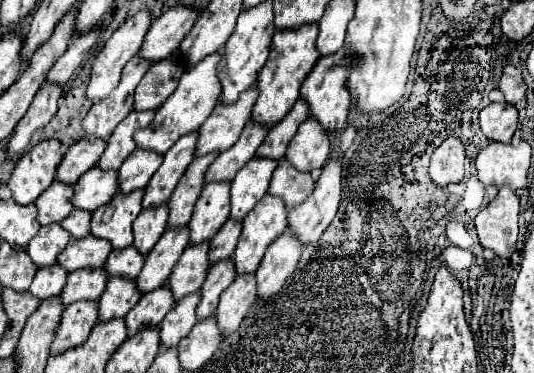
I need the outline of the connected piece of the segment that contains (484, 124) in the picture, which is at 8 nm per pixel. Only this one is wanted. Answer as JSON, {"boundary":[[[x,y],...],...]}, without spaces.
{"boundary":[[[490,103],[480,111],[482,133],[500,143],[510,143],[518,125],[518,111],[510,103]]]}

